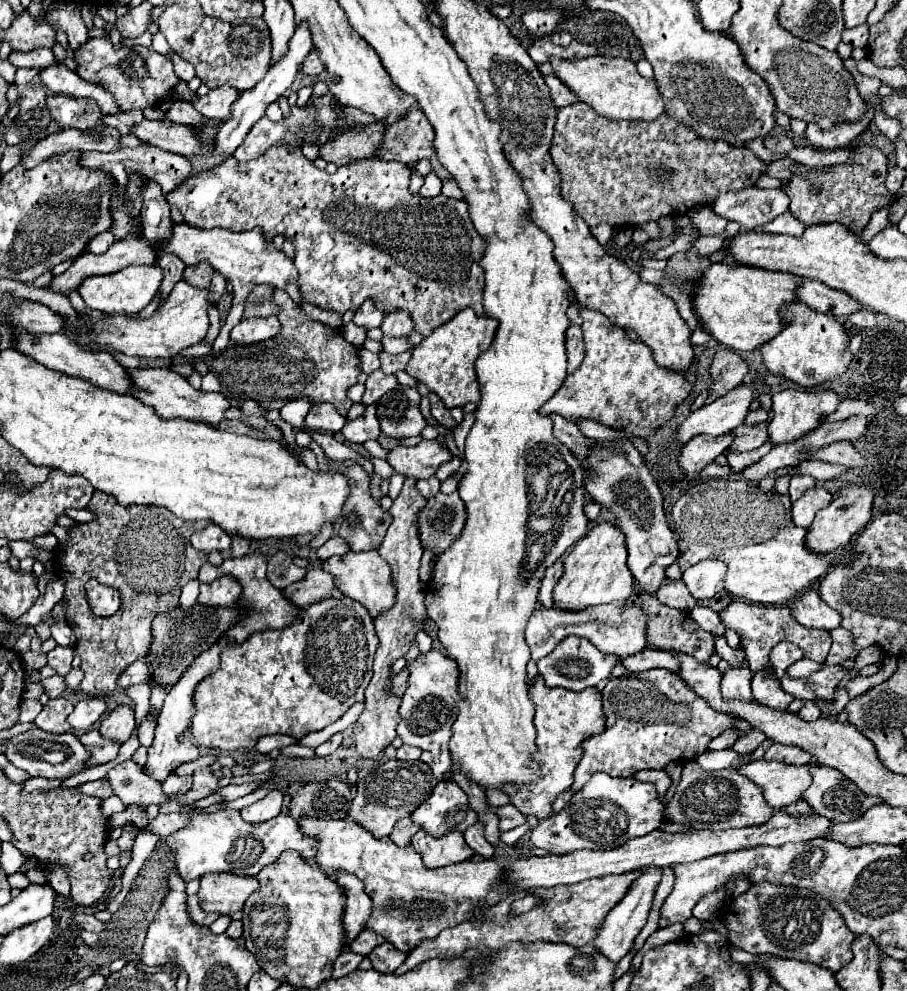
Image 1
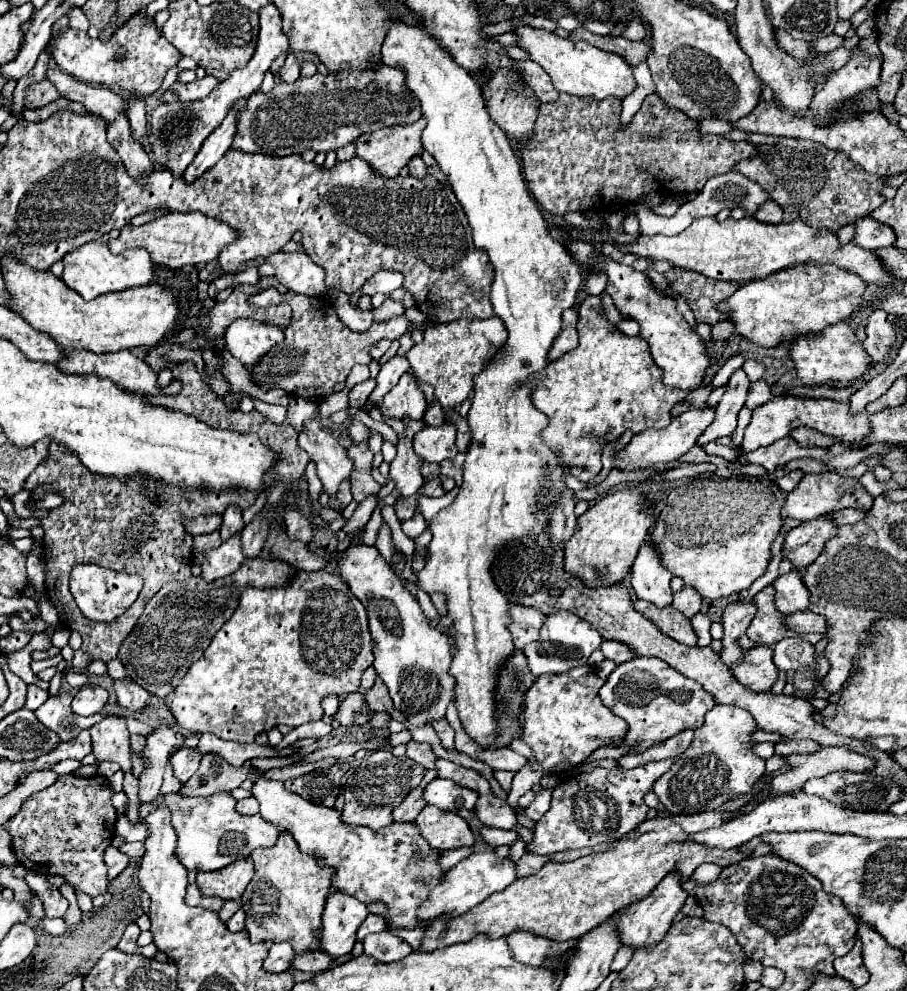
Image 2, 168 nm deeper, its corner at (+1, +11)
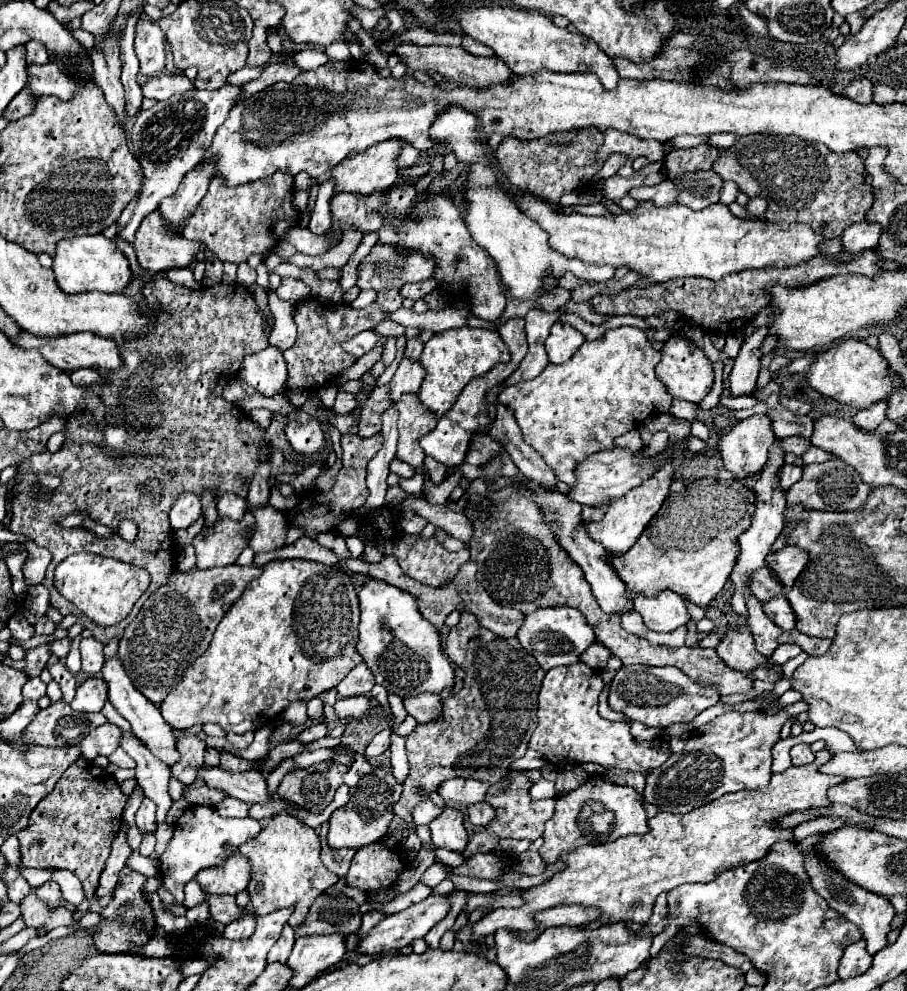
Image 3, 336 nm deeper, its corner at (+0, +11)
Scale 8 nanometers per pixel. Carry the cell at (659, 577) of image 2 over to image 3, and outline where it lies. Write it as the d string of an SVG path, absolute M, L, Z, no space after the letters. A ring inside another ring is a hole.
M658 593L654 599L634 597L634 609L642 615L644 625L652 631L672 631L682 625L688 625L690 615L682 597L676 593Z

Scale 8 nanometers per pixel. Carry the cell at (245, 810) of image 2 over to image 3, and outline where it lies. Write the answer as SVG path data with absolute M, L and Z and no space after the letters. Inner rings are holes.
M226 797L226 799L218 801L218 803L214 805L214 809L216 809L222 817L248 817L250 805L246 805L244 801L234 801L232 797Z

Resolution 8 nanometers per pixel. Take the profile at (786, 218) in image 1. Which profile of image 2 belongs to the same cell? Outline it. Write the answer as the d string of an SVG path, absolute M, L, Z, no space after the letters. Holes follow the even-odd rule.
M767 201L757 211L757 217L755 219L757 221L763 221L763 223L783 223L783 209L775 201Z

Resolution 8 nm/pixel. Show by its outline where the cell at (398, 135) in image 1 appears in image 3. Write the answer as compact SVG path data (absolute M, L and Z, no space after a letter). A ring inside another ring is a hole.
M384 141L382 145L372 145L366 149L366 153L356 153L354 157L348 157L342 161L342 165L336 165L330 171L330 179L334 179L334 195L336 193L356 193L356 195L372 195L382 189L390 189L396 183L398 167L396 167L396 155L402 147L402 141Z

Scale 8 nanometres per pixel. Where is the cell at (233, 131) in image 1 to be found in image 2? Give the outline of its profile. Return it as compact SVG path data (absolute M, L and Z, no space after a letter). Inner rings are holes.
M243 97L229 107L223 123L205 139L197 157L193 159L189 169L185 169L185 173L183 173L185 181L195 181L195 177L201 177L201 173L205 173L209 167L213 167L223 157L223 153L231 147L233 137L237 133L237 115L245 109L247 101L249 101L249 97Z

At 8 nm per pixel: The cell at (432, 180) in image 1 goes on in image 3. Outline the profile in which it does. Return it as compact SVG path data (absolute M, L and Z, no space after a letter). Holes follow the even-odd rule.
M404 145L402 149L400 149L400 153L398 153L398 157L396 157L396 163L398 163L398 167L402 169L402 167L410 167L410 165L414 165L416 163L416 159L418 159L418 149L414 149L412 145Z

